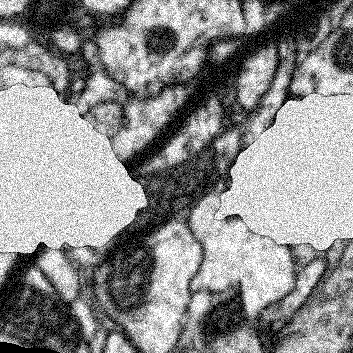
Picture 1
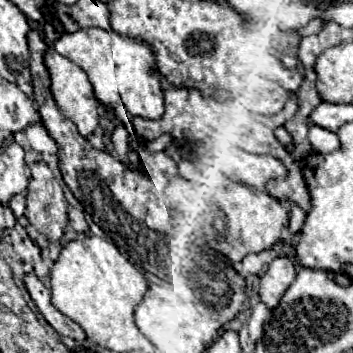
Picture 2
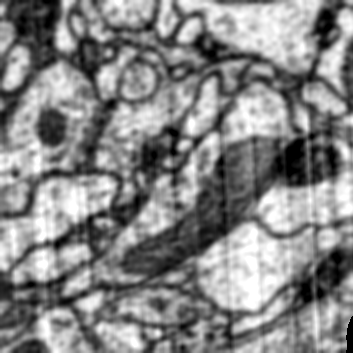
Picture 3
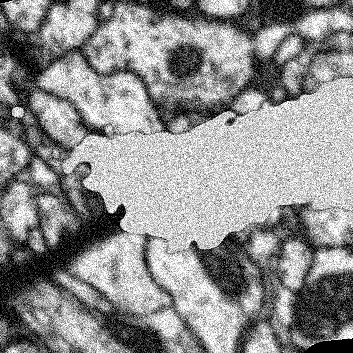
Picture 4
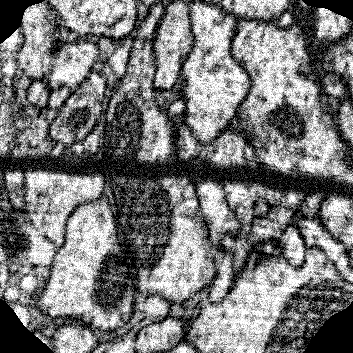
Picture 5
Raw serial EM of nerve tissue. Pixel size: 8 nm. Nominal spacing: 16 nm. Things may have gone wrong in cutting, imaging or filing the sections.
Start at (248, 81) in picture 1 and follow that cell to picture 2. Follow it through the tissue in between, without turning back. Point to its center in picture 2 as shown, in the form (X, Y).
(72, 90)

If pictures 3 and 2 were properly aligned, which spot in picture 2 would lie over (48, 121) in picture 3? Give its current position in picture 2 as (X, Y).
(206, 40)

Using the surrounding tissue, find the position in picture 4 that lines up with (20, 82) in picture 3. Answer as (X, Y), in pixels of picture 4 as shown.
(213, 13)

